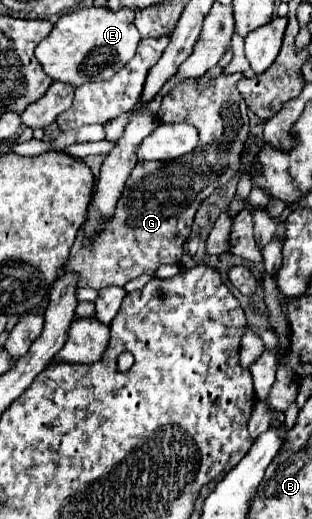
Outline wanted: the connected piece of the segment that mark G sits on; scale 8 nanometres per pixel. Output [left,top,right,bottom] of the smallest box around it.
[65,73,249,289]

